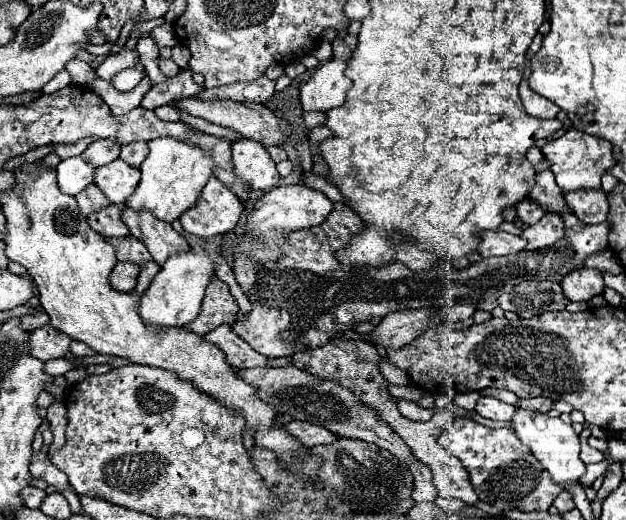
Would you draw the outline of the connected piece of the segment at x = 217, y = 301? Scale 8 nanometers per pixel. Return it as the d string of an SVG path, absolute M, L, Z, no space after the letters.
M212 276L202 302L202 312L194 322L188 324L188 328L198 336L204 336L210 330L218 328L220 324L234 324L236 314L238 314L238 306L234 302L234 296L228 290L228 284Z

